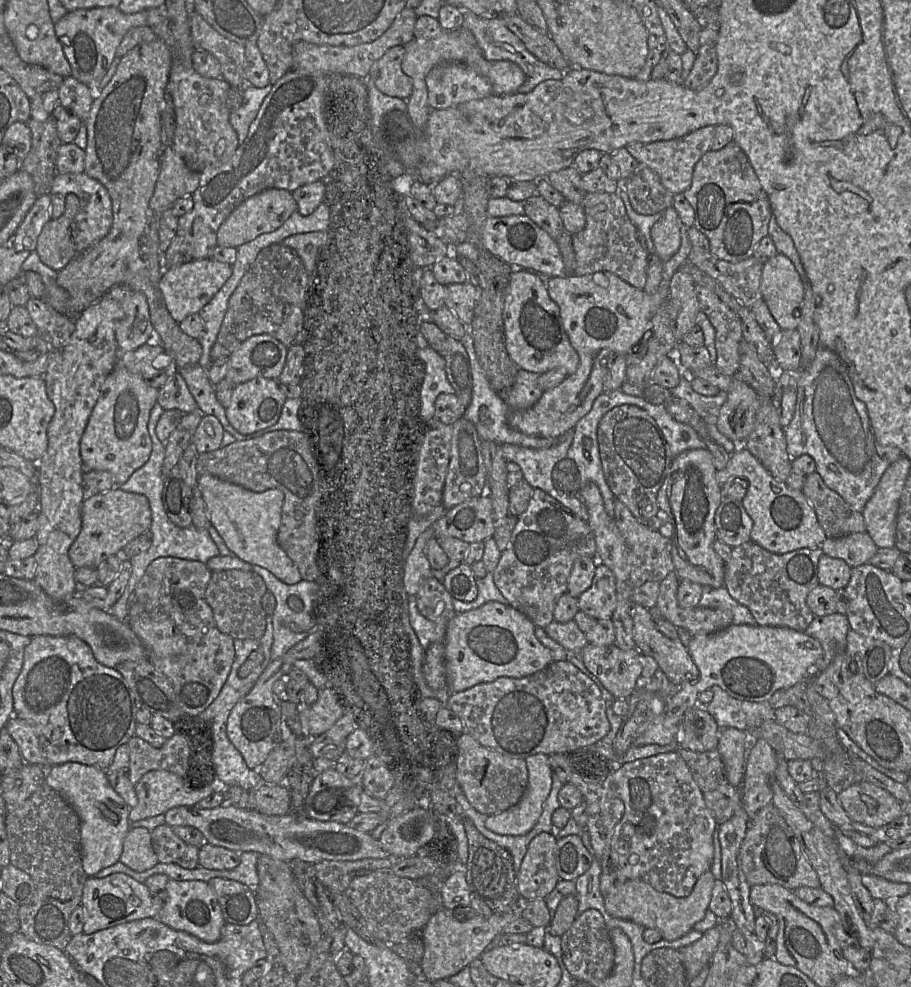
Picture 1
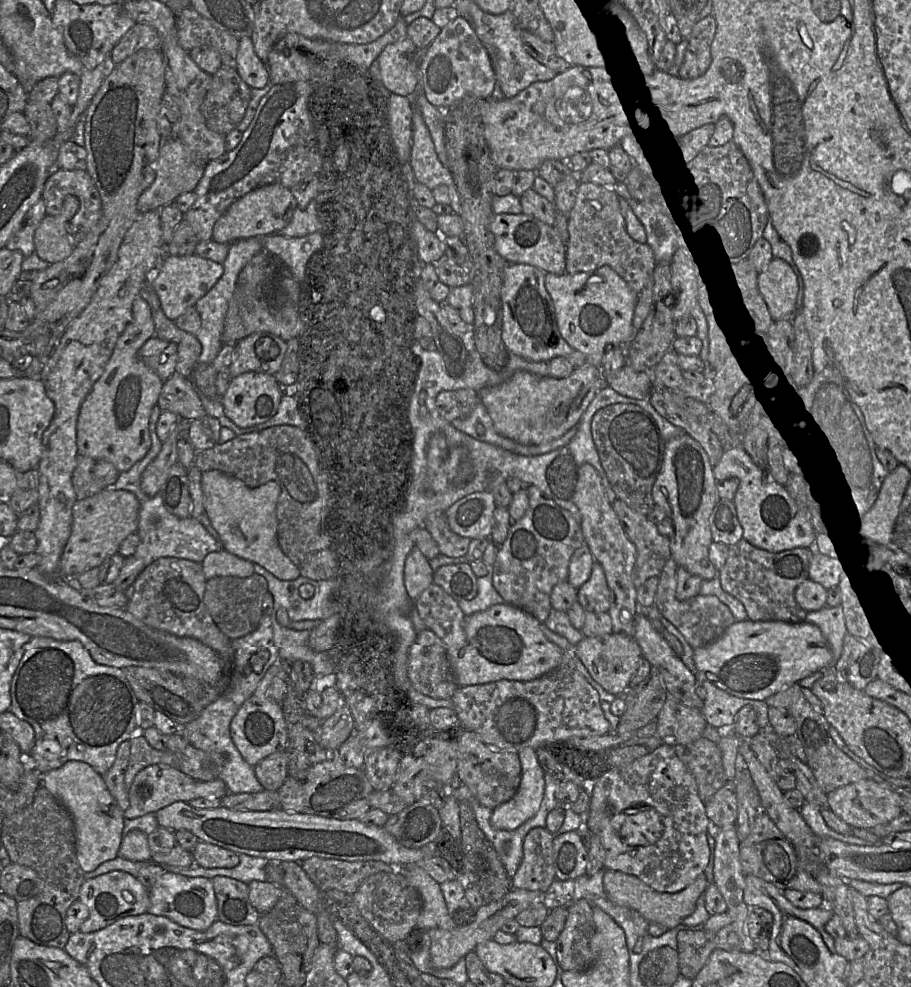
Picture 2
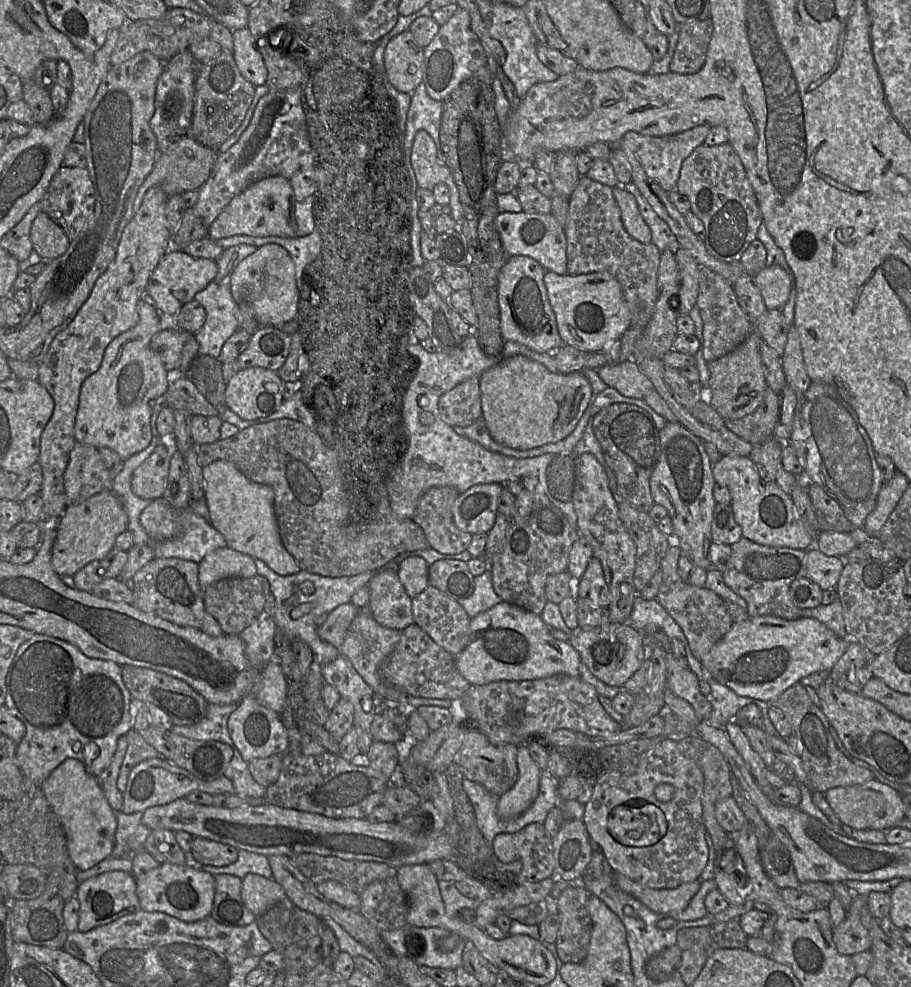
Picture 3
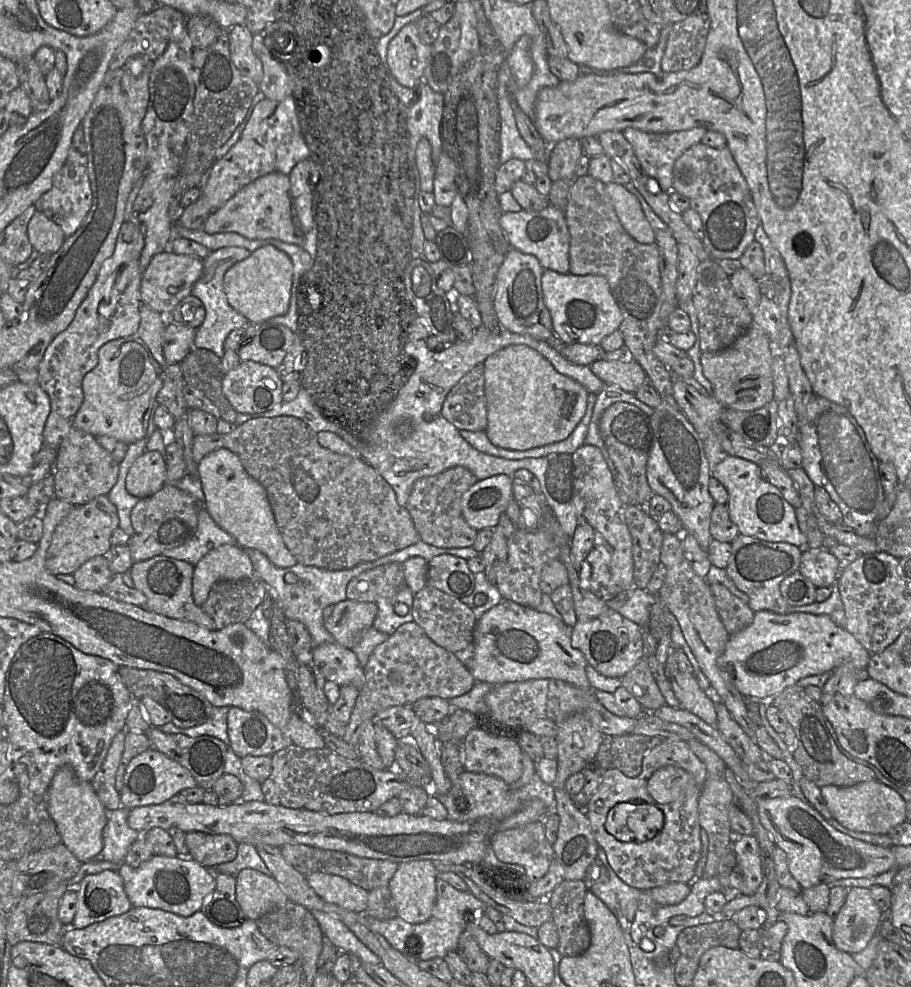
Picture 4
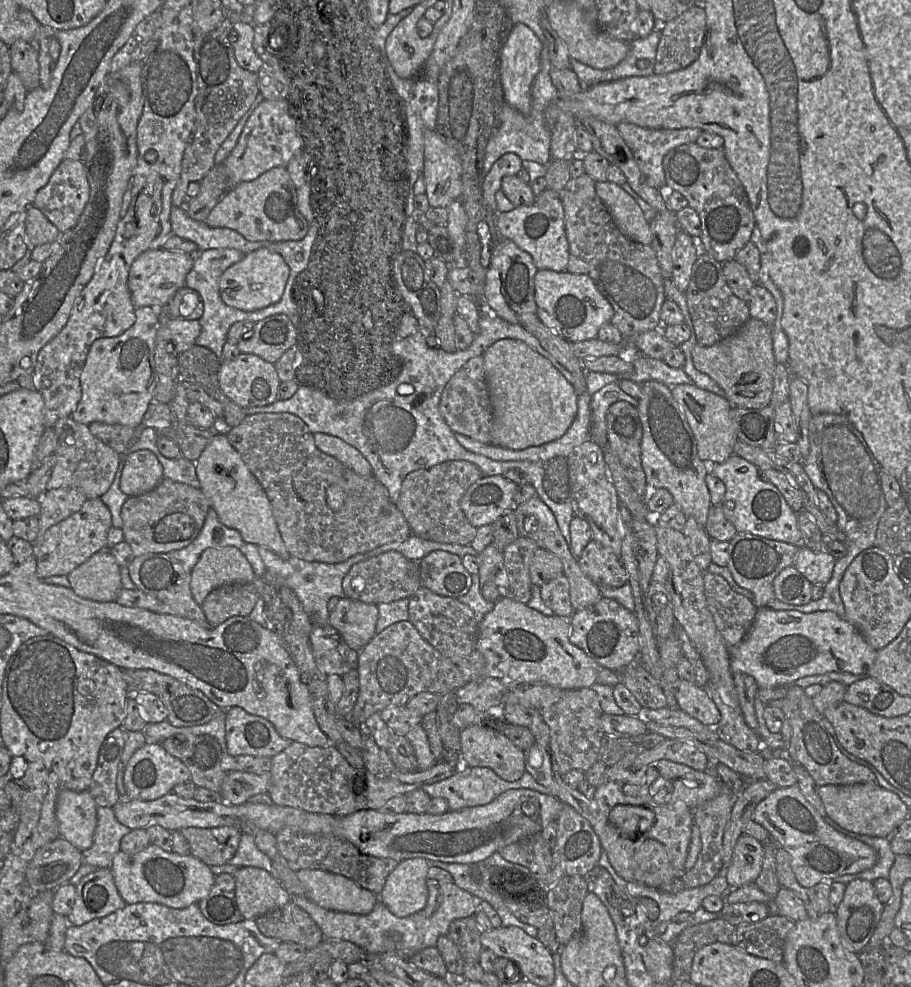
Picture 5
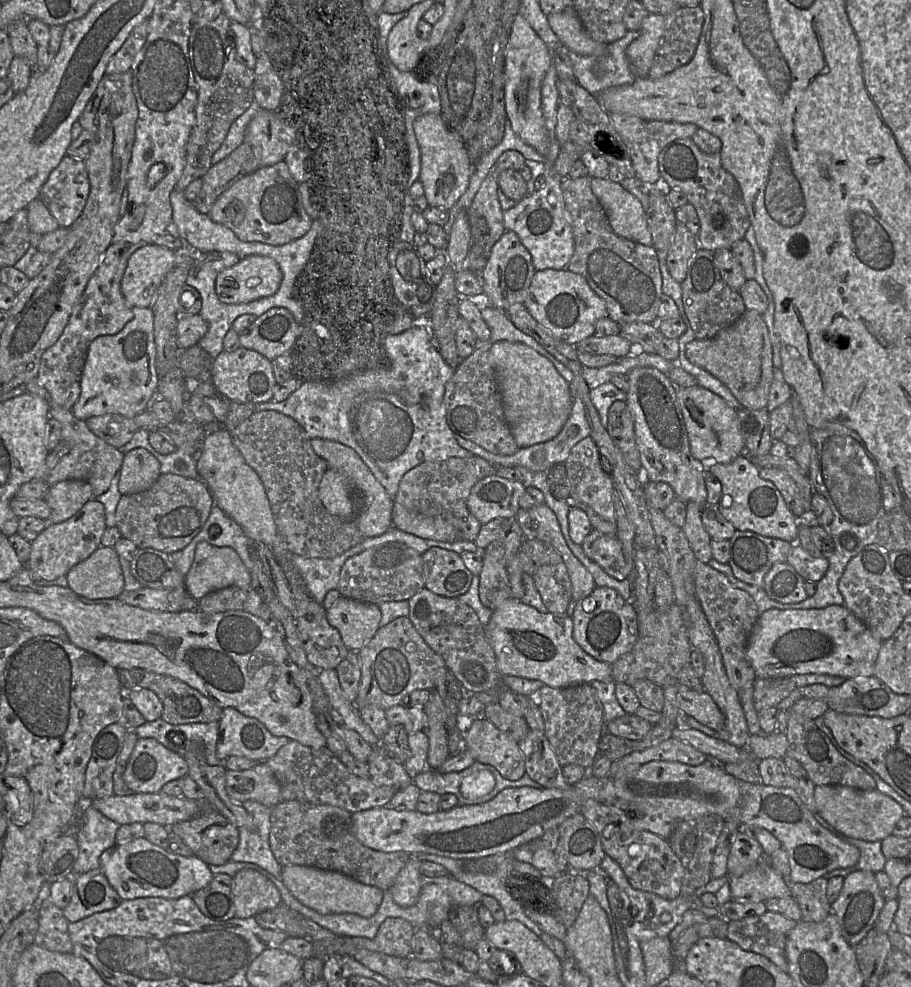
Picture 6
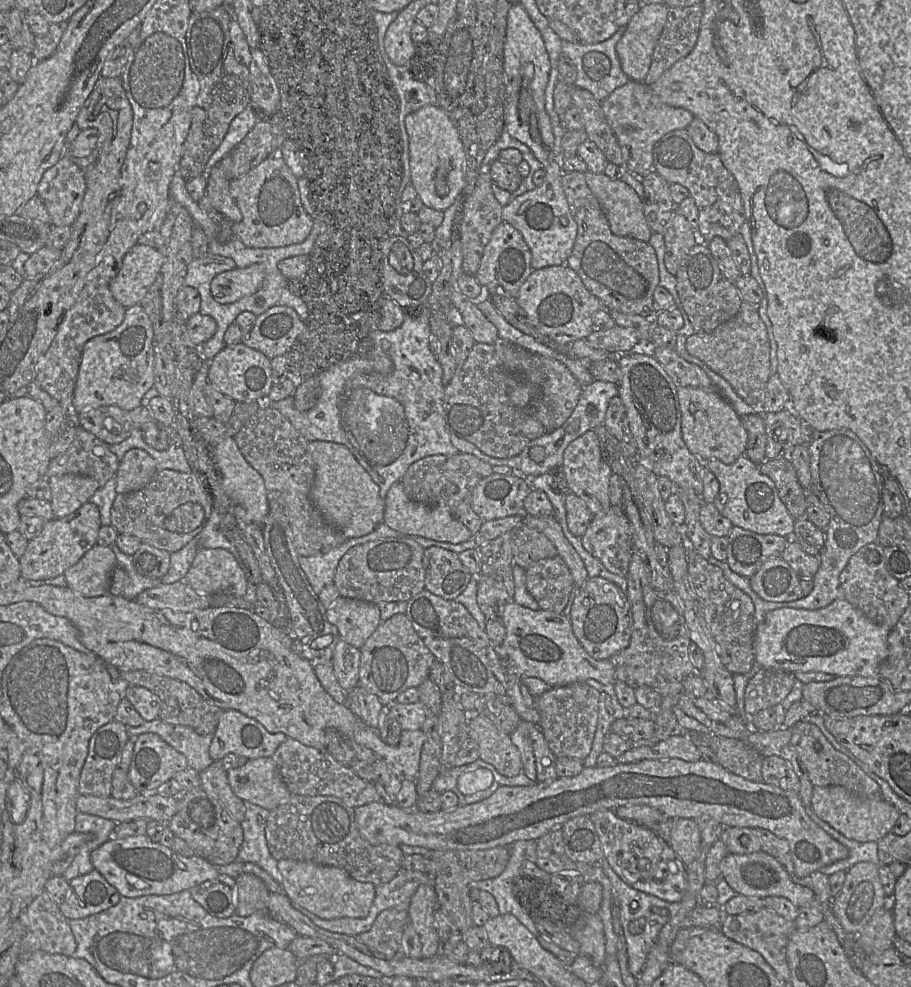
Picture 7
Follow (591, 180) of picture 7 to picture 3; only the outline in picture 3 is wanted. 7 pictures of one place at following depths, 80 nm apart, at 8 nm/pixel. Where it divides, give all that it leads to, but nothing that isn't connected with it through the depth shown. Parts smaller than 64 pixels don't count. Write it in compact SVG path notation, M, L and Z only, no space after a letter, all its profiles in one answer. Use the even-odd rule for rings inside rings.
M619 186L612 187L612 193L619 206L622 223L627 233L643 244L650 244L651 230L639 211L635 197Z

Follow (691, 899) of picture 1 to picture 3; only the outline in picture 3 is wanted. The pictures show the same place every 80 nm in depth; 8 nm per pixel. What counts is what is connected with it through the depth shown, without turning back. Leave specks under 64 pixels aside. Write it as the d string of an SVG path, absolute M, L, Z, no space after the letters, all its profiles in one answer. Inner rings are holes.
M614 871L615 885L638 899L657 914L670 916L683 911L698 892L702 880L682 884L673 889L652 889Z

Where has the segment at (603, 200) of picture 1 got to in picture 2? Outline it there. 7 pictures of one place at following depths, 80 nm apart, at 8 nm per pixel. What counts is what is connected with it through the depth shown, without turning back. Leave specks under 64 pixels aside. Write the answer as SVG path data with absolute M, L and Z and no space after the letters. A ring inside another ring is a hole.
M580 182L568 220L567 273L588 272L610 266L635 293L639 294L646 287L653 277L657 262L648 244L635 241L627 233L620 196L616 190L591 182Z

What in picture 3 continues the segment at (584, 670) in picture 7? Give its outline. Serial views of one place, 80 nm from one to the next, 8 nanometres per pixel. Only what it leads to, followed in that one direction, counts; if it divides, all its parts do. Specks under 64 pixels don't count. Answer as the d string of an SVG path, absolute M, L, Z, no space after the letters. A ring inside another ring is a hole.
M502 601L471 619L468 644L455 656L456 667L471 685L486 685L501 680L534 680L557 674L579 677L579 664L582 662L579 653L568 641L554 638L550 631L551 628L544 623L540 615Z

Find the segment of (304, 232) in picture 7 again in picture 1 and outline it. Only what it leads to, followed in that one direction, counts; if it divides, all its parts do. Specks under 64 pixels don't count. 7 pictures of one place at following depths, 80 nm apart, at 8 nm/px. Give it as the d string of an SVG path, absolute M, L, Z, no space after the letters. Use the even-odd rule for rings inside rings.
M276 188L266 189L246 199L231 212L217 231L217 244L220 247L238 248L262 234L277 230L296 210L297 203L291 192Z

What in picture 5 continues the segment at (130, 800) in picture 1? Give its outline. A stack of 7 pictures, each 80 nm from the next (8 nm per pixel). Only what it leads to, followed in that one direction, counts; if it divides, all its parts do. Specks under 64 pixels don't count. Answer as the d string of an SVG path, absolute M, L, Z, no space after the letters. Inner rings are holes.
M121 727L111 731L104 739L88 791L99 807L113 807L121 797L117 792L116 779L127 733Z

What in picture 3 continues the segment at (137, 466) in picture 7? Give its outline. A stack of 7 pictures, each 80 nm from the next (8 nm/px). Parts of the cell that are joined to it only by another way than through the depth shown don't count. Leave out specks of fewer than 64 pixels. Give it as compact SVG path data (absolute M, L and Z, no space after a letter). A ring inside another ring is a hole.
M174 432L162 437L162 444L133 472L131 489L140 498L154 500L164 494L171 457L177 450L177 445Z

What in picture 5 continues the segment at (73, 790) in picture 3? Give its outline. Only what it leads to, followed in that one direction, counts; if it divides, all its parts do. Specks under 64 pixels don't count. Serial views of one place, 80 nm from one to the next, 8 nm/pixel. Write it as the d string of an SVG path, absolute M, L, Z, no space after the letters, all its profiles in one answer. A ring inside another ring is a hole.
M61 790L56 802L59 836L81 852L89 849L97 826L97 809L98 805L88 790Z

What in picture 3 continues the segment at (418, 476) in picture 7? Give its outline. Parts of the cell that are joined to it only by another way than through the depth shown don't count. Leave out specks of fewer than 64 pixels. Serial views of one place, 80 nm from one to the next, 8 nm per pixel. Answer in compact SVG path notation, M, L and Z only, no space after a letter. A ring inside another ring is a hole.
M432 487L420 498L412 517L422 528L430 547L442 554L454 555L464 552L472 541L473 534L459 529L453 519L452 507L459 495L460 493L452 487Z

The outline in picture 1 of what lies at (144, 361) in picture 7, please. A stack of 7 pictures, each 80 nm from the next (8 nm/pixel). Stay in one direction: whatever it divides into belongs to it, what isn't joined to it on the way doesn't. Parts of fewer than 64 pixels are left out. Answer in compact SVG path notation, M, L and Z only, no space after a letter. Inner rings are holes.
M130 289L129 296L123 300L124 316L115 325L115 338L120 353L133 351L145 344L151 337L153 326L150 321L146 297ZM115 364L100 387L99 397L80 440L80 455L86 470L109 472L115 488L147 462L152 450L147 424L150 411L157 403L158 390L140 376L116 368Z

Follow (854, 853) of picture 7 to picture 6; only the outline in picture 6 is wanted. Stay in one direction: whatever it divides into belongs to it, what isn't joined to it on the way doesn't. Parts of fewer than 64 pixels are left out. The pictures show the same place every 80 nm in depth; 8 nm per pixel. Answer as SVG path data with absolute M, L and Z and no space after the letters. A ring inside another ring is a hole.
M814 813L813 815L815 819L824 828L829 830L831 833L833 833L835 836L837 836L844 842L857 847L860 851L859 860L854 866L848 868L835 869L831 872L828 872L823 877L829 880L836 876L842 876L845 878L847 875L857 870L865 870L873 873L877 873L879 871L884 870L886 858L881 850L881 841L870 842L870 841L864 841L864 840L848 837L845 834L836 830L826 820L824 820L818 813Z

